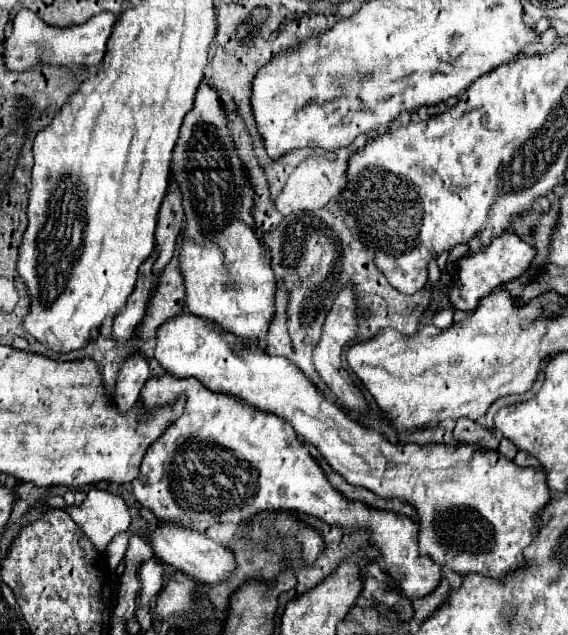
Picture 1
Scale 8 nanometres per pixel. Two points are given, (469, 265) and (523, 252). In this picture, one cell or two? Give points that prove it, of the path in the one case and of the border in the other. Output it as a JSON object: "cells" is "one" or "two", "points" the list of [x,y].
{"cells":"one","points":[[495,262]]}

